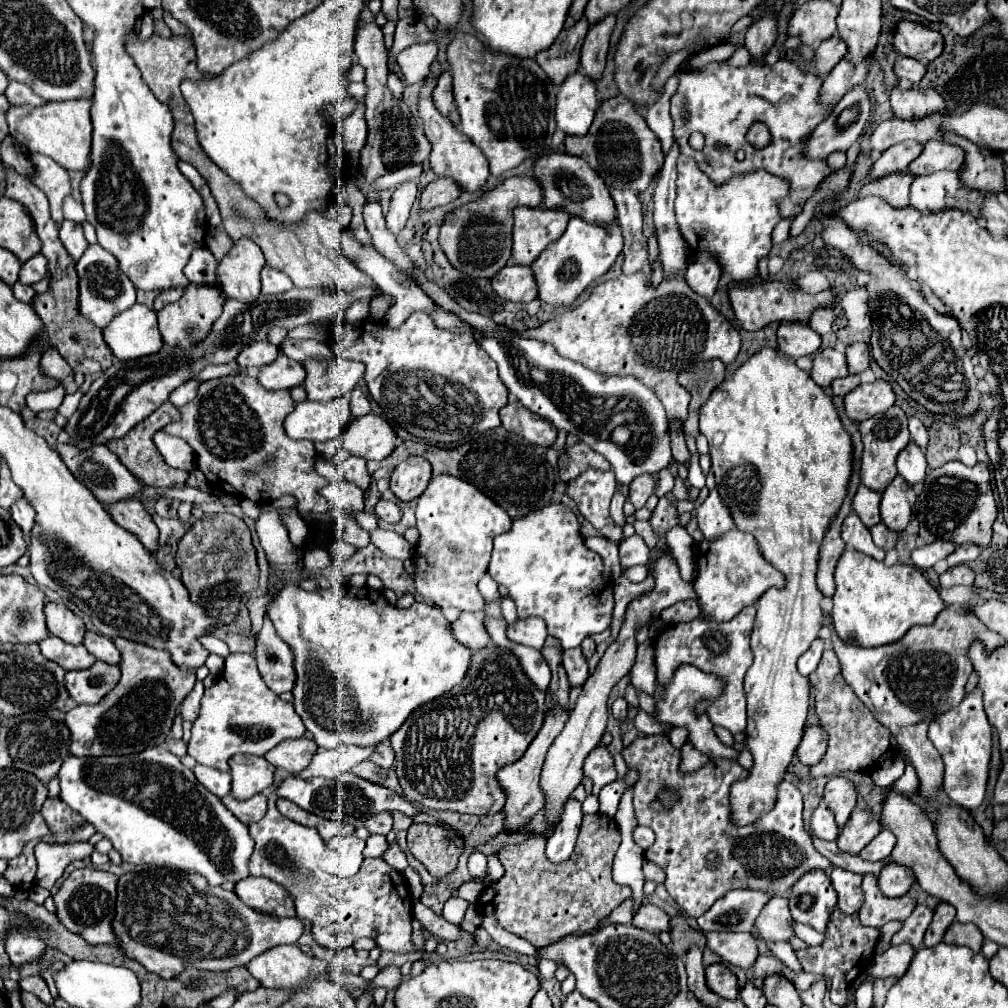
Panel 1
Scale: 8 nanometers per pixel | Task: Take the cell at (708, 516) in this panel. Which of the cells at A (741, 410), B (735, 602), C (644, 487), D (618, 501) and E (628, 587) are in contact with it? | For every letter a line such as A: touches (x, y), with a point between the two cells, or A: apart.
A: touches (725, 506)
B: touches (719, 535)
C: apart
D: apart
E: apart

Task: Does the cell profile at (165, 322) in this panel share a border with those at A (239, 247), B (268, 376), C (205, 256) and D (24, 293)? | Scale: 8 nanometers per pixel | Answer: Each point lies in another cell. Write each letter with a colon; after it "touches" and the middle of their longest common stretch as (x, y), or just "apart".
A: touches (222, 291)
B: apart
C: touches (202, 284)
D: apart

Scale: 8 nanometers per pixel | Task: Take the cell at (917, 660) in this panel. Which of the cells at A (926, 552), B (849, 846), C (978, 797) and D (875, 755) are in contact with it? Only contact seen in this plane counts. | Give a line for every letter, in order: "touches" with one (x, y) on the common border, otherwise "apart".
A: apart
B: apart
C: touches (933, 743)
D: touches (862, 701)

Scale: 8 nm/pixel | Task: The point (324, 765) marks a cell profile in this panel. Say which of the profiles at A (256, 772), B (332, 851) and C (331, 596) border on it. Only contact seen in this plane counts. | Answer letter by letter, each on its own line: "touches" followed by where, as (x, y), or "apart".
A: apart
B: apart
C: touches (345, 744)

